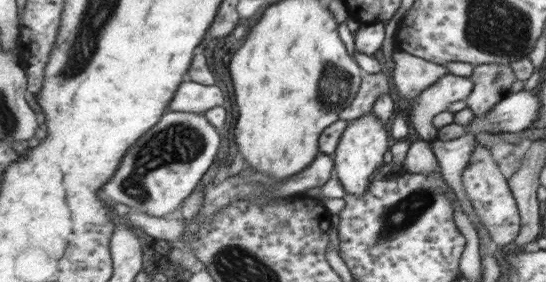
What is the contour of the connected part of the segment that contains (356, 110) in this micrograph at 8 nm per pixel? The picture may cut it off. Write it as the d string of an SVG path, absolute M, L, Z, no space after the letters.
M383 71L377 74L364 73L355 99L347 108L341 110L339 119L352 121L372 112L375 102L389 90L389 78L382 73Z

